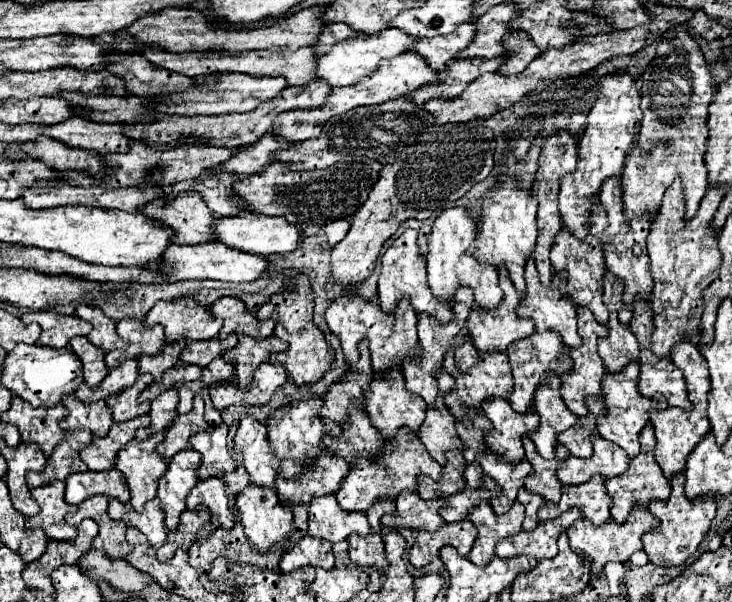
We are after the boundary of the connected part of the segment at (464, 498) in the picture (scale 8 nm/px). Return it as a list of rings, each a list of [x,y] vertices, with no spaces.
[[[464,489],[462,493],[456,493],[452,497],[446,499],[446,505],[440,509],[440,515],[446,523],[456,523],[468,517],[468,513],[472,511],[474,501],[472,501],[472,491]]]

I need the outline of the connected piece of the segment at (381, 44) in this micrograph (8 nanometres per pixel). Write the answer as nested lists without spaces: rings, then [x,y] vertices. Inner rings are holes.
[[[384,29],[382,33],[370,35],[368,39],[346,39],[332,47],[330,53],[322,55],[318,59],[318,77],[324,79],[332,87],[344,87],[344,85],[356,85],[362,77],[368,77],[368,73],[374,73],[378,69],[378,63],[382,59],[398,57],[416,43],[416,37],[408,37],[408,33],[402,33],[402,29]]]

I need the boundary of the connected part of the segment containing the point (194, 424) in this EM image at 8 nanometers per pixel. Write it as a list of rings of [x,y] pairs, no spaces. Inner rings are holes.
[[[200,395],[194,397],[194,409],[186,415],[178,415],[172,425],[168,427],[164,441],[156,447],[156,453],[170,461],[176,453],[188,447],[188,439],[196,433],[208,431],[208,423],[204,419],[204,401]]]

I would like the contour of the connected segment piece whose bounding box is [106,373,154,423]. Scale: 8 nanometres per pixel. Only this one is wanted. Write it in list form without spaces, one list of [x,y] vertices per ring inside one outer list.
[[[144,373],[144,375],[138,377],[136,385],[132,385],[130,389],[124,389],[122,393],[112,395],[112,397],[106,399],[106,403],[108,403],[110,411],[112,411],[112,419],[114,419],[116,423],[130,421],[130,419],[136,419],[136,417],[148,413],[150,405],[148,405],[148,403],[138,405],[136,399],[138,399],[138,395],[140,395],[152,381],[154,381],[154,379],[148,377],[148,373]]]

